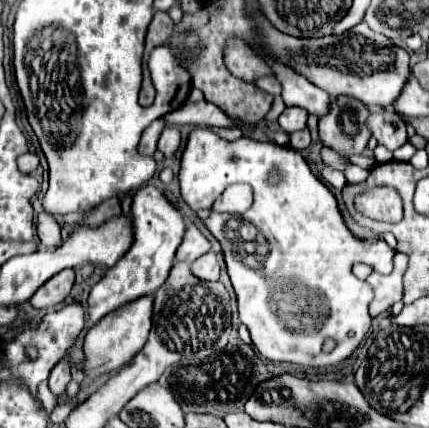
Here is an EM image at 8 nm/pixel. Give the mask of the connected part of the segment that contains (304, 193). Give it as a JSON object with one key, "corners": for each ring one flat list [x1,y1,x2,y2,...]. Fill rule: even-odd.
{"corners":[[196,127,182,153,180,165,180,189,182,199,194,209,210,209,210,205,232,183,246,183,254,191,252,209,236,215,212,213,204,223,210,233,222,243,232,287,238,297,240,321,248,327,252,343,260,357,272,363,294,363,304,369,326,369,346,361,364,341,370,329,368,305,374,299,374,291,366,281,352,275,354,263,366,263,384,273,392,269,394,249,384,239,356,239,340,215,336,197,330,189,314,177,308,161,292,147,280,147,268,141,256,141,242,135,236,141,226,141,208,127],[270,171,278,171,278,181,268,181]]}

